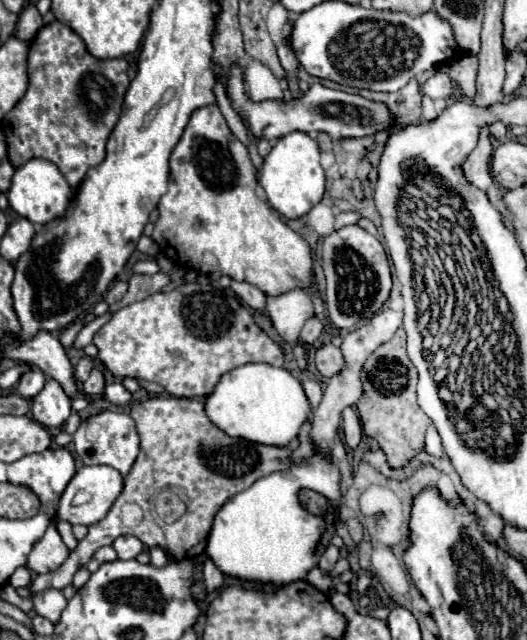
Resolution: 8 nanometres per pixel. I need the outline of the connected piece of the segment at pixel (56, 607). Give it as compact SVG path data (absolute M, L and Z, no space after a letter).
M19 588L17 592L19 594L25 594L27 598L31 598L33 604L35 604L35 612L39 616L49 618L53 624L59 620L63 608L67 606L67 600L65 600L63 592L57 590L57 588L47 588L45 592L39 592L39 594L37 592L31 592L29 588Z

